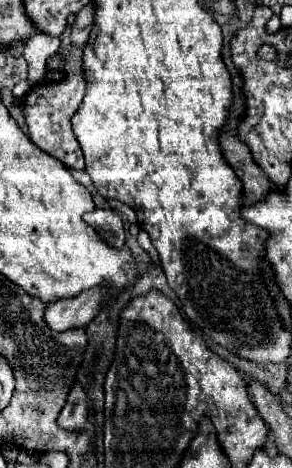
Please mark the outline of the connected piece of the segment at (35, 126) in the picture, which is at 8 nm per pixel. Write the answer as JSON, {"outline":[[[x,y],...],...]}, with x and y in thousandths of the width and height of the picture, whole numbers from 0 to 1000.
{"outline":[[[253,160],[253,165],[219,165],[205,173],[151,173],[137,186],[110,186],[89,207],[82,207],[82,246],[89,246],[89,267],[96,267],[96,288],[116,310],[130,310],[144,323],[171,327],[199,344],[212,344],[226,357],[267,357],[288,361],[288,335],[281,318],[247,284],[247,246],[281,220],[288,207],[288,160]]]}

